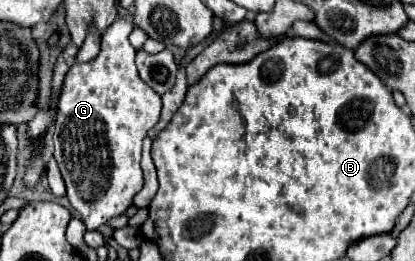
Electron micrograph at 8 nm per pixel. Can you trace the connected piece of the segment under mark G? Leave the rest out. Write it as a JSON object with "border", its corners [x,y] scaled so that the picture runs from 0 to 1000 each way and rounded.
{"border":[[[277,77],[248,153],[243,199],[229,230],[210,245],[181,245],[147,330],[133,452],[133,613],[161,705],[161,759],[171,789],[195,820],[210,881],[234,881],[267,835],[296,820],[316,782],[320,751],[345,720],[345,651],[340,651],[340,575],[354,506],[383,467],[388,444],[388,368],[340,314],[325,253],[325,184],[311,176],[311,130],[320,92],[306,77]]]}

